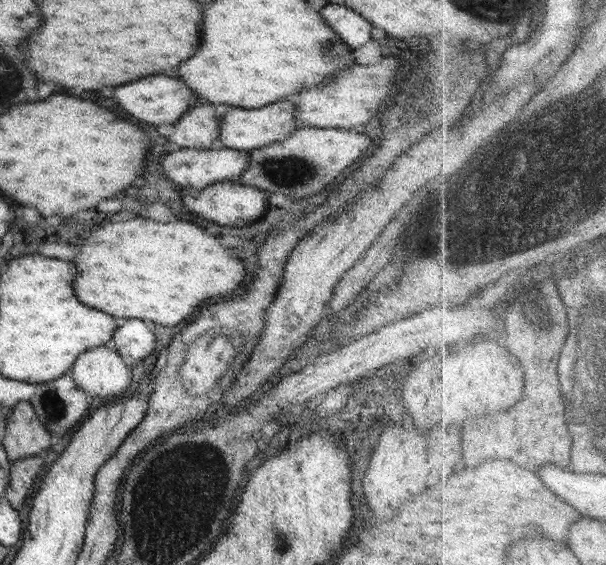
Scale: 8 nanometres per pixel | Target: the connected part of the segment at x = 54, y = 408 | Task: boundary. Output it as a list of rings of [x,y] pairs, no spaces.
[[[65,374],[51,382],[36,385],[35,394],[29,402],[41,423],[56,439],[71,430],[83,414],[87,414],[90,398],[77,387],[71,374]]]

